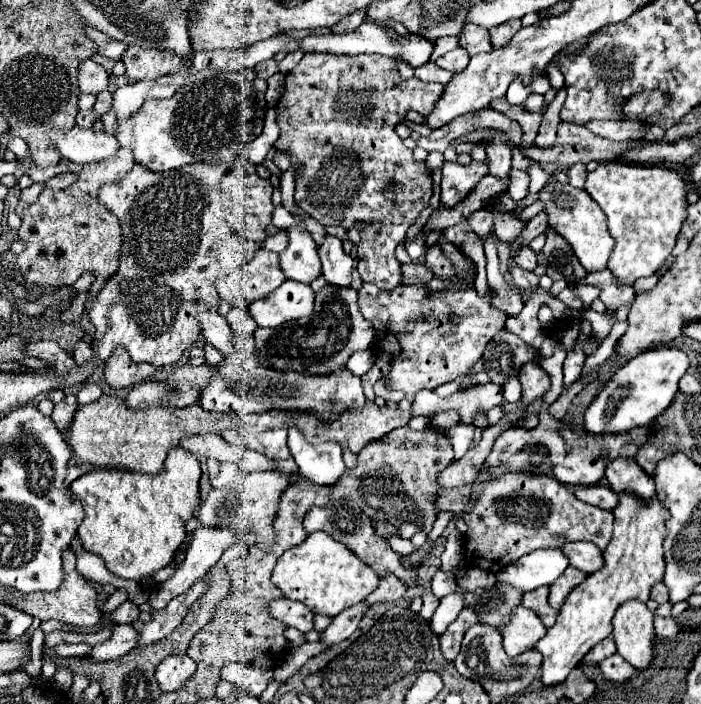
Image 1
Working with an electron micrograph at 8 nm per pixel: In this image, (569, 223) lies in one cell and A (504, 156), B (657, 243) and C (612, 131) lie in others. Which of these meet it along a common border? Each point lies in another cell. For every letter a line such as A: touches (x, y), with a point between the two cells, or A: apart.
A: apart
B: touches (606, 223)
C: apart

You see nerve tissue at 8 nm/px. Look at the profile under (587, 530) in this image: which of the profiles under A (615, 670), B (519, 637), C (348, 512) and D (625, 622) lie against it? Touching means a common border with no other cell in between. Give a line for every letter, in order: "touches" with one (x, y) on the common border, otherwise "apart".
A: apart
B: apart
C: apart
D: apart

